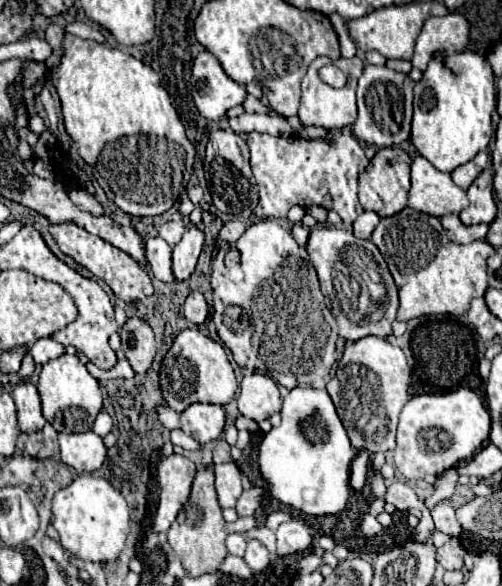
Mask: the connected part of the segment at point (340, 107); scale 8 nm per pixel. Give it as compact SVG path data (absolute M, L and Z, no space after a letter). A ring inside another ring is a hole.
M318 56L306 76L302 78L302 104L300 104L300 110L298 110L298 118L304 126L320 126L320 128L326 128L326 130L340 130L344 126L352 126L354 120L356 120L356 82L358 82L358 76L362 74L364 70L364 64L358 56L346 60L346 58L338 58L338 60L332 60L328 56ZM324 64L334 64L338 66L346 76L348 76L348 84L340 90L324 84L320 78L318 78L318 68L322 68Z

